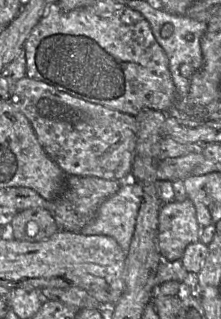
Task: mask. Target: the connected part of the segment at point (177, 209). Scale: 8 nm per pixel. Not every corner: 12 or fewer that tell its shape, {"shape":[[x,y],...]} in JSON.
{"shape":[[189,198],[165,202],[159,212],[158,248],[181,260],[202,228]]}

